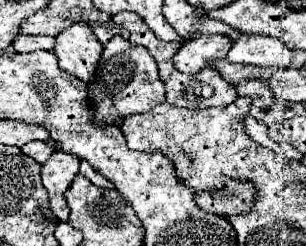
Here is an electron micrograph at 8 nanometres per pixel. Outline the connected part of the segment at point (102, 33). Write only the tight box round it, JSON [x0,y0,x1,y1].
[93,25,129,43]

